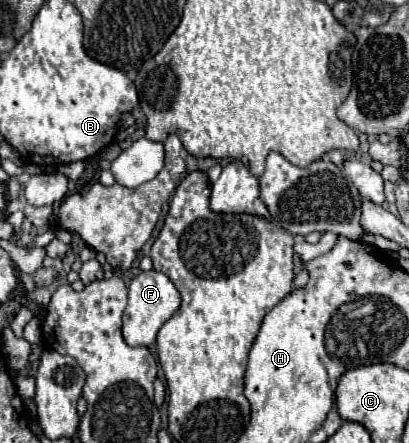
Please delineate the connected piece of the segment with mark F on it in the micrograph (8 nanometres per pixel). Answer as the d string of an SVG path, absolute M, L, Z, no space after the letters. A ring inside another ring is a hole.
M150 270L140 272L136 278L132 278L128 288L128 306L124 310L124 324L122 334L128 346L150 346L156 342L156 334L162 328L166 320L180 308L180 292L170 282L170 278L162 272Z

